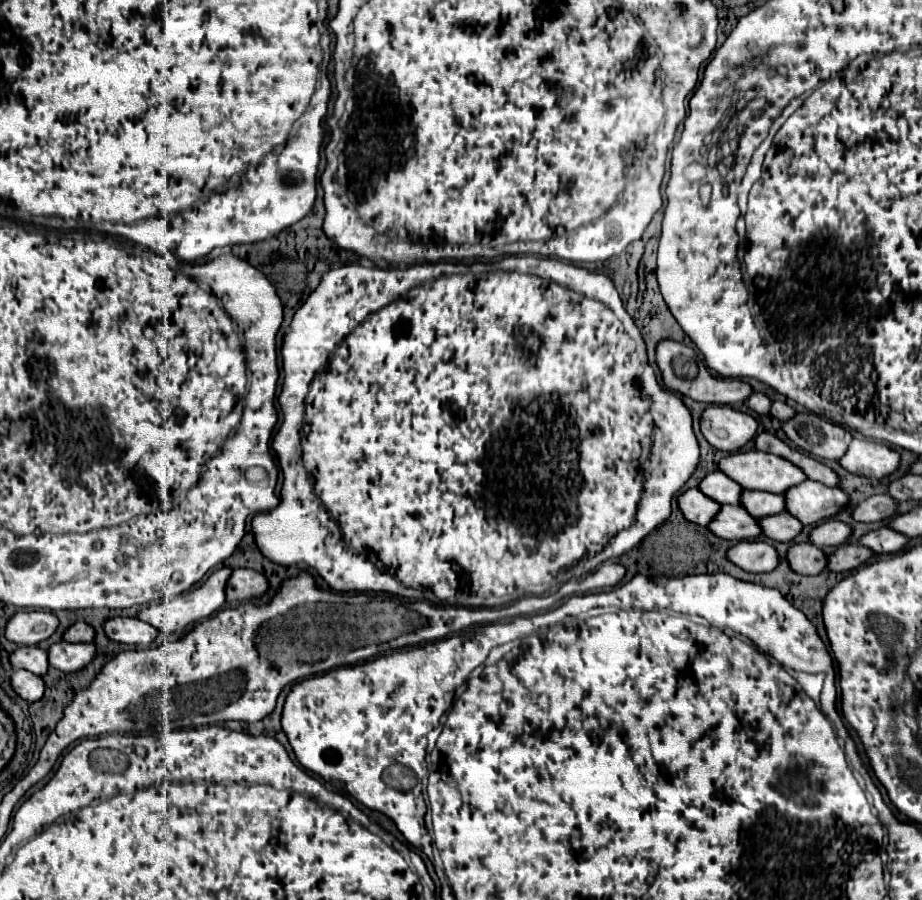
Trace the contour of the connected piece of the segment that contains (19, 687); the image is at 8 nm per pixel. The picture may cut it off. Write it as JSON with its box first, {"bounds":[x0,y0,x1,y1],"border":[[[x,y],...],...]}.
{"bounds":[10,670,44,702],"border":[[[16,670],[10,676],[10,684],[16,690],[16,694],[28,702],[36,702],[44,694],[44,682],[40,676],[30,674],[26,670]]]}

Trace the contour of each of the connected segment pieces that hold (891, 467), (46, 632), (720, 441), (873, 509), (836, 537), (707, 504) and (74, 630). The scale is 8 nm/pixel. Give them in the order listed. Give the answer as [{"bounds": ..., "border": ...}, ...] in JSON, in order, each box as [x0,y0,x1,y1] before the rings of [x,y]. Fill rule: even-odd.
[{"bounds":[838,438,900,478],"border":[[[854,438],[838,464],[858,476],[884,478],[900,466],[900,454],[880,442]]]},{"bounds":[4,612,58,646],"border":[[[16,612],[8,622],[4,636],[14,644],[34,646],[54,634],[58,628],[58,618],[52,612]]]},{"bounds":[700,406,758,452],"border":[[[708,406],[700,418],[704,438],[722,452],[738,452],[748,440],[754,438],[758,422],[730,406]]]},{"bounds":[852,494,896,522],"border":[[[878,494],[870,496],[868,500],[860,502],[852,510],[852,518],[856,522],[878,522],[878,520],[888,520],[896,514],[896,502],[888,494]]]},{"bounds":[808,520,850,548],"border":[[[826,520],[818,526],[814,526],[808,534],[808,542],[818,548],[832,548],[840,546],[850,536],[850,526],[838,520]]]},{"bounds":[678,488,720,526],"border":[[[690,488],[684,494],[680,494],[678,508],[688,522],[694,522],[698,526],[708,526],[714,514],[718,514],[720,510],[718,502],[706,498],[702,492],[698,492],[698,488]]]},{"bounds":[62,622,94,644],"border":[[[76,622],[62,634],[62,640],[74,642],[74,644],[78,644],[78,642],[92,642],[94,640],[94,630],[86,622]]]}]

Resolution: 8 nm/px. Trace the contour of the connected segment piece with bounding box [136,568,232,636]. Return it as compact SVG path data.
M218 568L218 570L214 570L214 572L208 576L206 582L202 582L202 586L192 588L190 592L180 594L178 598L174 598L174 600L170 600L170 602L152 602L152 604L148 604L146 608L142 608L136 618L140 618L142 622L146 622L146 624L158 628L160 632L164 632L164 634L168 634L168 636L170 636L170 634L176 634L176 632L182 632L188 624L196 624L198 620L212 616L216 610L220 610L220 608L224 606L224 602L226 602L226 598L224 598L224 588L226 588L226 582L228 582L230 574L232 574L230 568Z

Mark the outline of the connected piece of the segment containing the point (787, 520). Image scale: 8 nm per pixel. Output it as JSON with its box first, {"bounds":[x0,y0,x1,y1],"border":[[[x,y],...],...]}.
{"bounds":[758,512,802,542],"border":[[[786,512],[758,518],[758,526],[762,530],[762,536],[776,542],[792,542],[792,538],[802,530],[802,524]]]}

